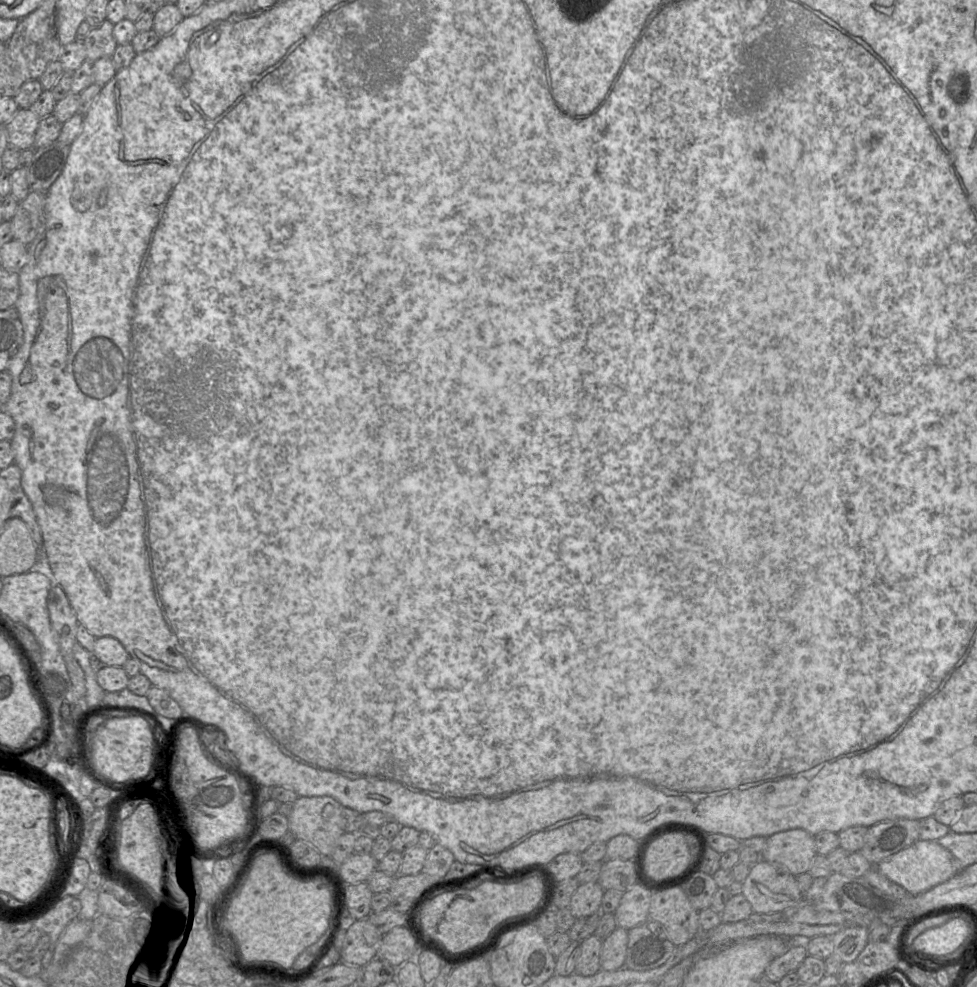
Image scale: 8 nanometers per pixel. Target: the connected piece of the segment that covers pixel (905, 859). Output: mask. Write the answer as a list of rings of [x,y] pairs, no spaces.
[[[918,839],[912,845],[900,850],[874,866],[889,880],[902,886],[907,893],[918,895],[952,878],[957,872],[952,854],[937,841]]]

